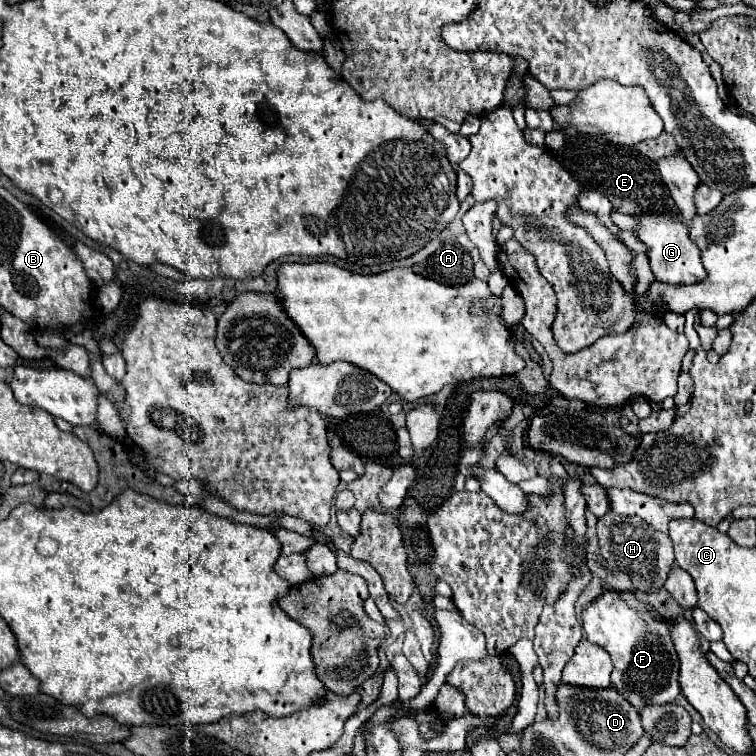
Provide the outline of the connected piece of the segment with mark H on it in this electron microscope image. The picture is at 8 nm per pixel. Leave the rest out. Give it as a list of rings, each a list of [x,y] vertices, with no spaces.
[[[606,512],[606,516],[598,518],[598,544],[600,552],[608,566],[620,570],[630,576],[632,584],[640,592],[658,592],[664,588],[664,582],[674,566],[674,550],[672,540],[666,532],[654,530],[638,516],[620,516],[614,512]]]

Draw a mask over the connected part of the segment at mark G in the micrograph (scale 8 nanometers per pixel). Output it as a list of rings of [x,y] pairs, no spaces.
[[[642,214],[634,216],[638,226],[632,228],[632,234],[646,244],[648,248],[648,260],[650,260],[650,270],[654,278],[662,284],[694,284],[702,280],[704,276],[704,266],[700,262],[700,250],[698,246],[690,240],[688,228],[674,216],[674,214]]]

